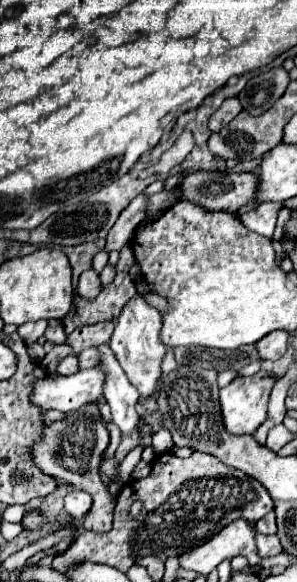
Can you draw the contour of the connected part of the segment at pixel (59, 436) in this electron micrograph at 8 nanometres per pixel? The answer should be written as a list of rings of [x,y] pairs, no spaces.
[[[89,404],[81,410],[67,414],[65,420],[49,424],[43,434],[43,440],[37,446],[33,446],[35,462],[45,474],[49,474],[57,480],[63,480],[63,482],[77,482],[77,488],[91,494],[93,506],[91,506],[89,514],[85,514],[81,526],[85,530],[95,530],[95,532],[107,532],[111,528],[113,506],[115,506],[115,500],[111,498],[107,486],[99,478],[101,456],[103,456],[107,444],[109,444],[109,432],[101,422],[99,408],[95,404]]]

